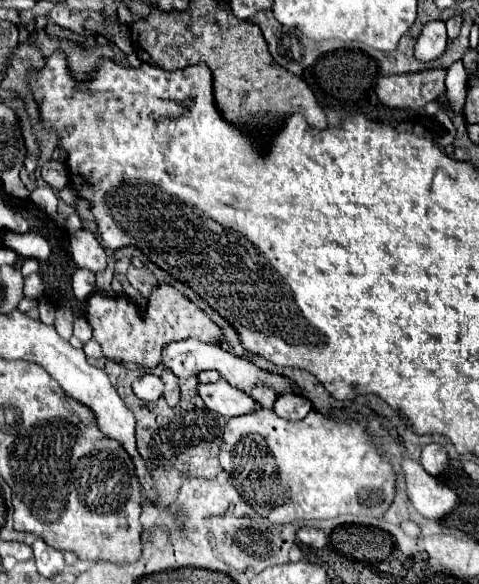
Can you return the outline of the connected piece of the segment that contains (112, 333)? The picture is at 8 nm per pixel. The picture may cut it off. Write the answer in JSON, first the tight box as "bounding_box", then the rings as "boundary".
{"bounding_box":[88,282,222,368],"boundary":[[[168,282],[152,288],[152,294],[146,304],[146,318],[142,308],[122,296],[108,296],[104,292],[94,292],[88,298],[88,322],[94,328],[94,340],[102,346],[104,356],[110,360],[136,362],[144,368],[156,368],[162,362],[162,350],[170,342],[198,338],[206,344],[220,346],[222,328],[210,320],[210,316],[190,302],[182,292],[178,292]]]}

